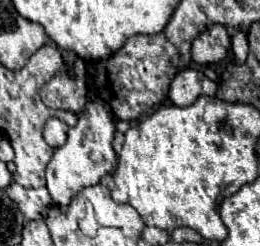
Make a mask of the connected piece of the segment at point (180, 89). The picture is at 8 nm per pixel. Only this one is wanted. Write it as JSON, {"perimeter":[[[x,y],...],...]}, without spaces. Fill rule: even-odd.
{"perimeter":[[[194,68],[180,70],[170,84],[168,98],[176,106],[192,106],[202,94],[206,94],[204,92],[204,80],[206,80],[206,76]]]}

